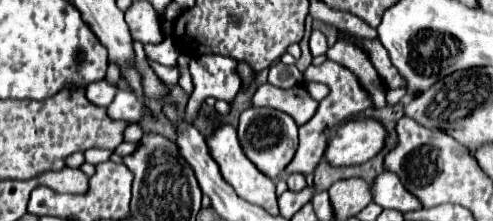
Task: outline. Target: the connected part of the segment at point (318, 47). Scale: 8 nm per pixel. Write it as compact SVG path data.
M313 30L309 39L309 48L313 57L326 54L329 47L325 35Z

